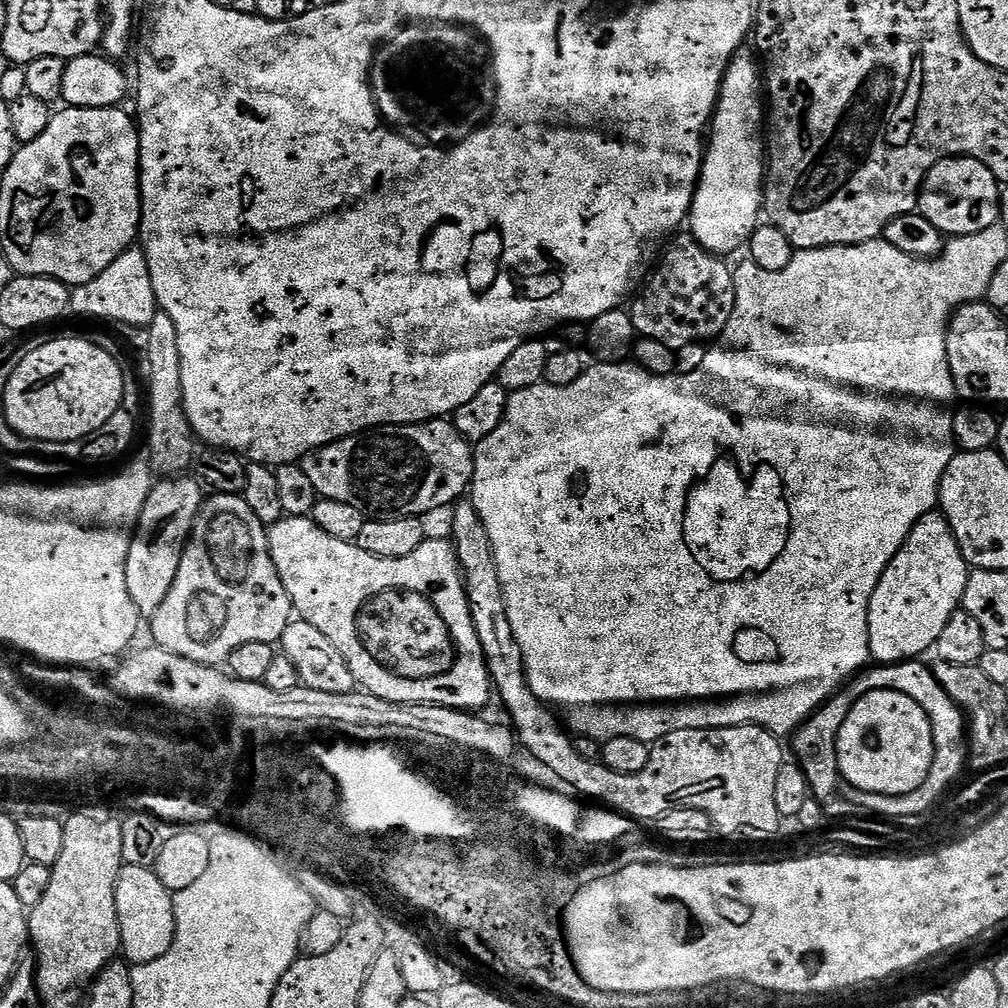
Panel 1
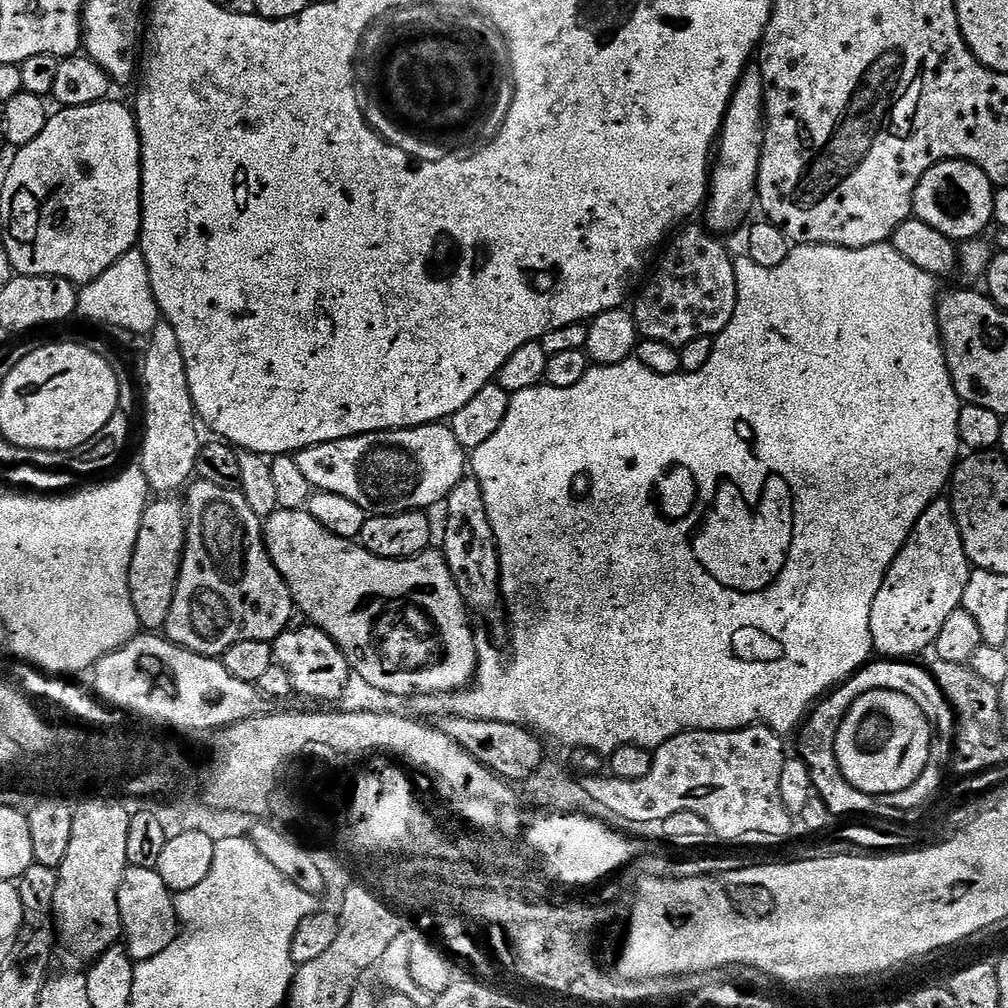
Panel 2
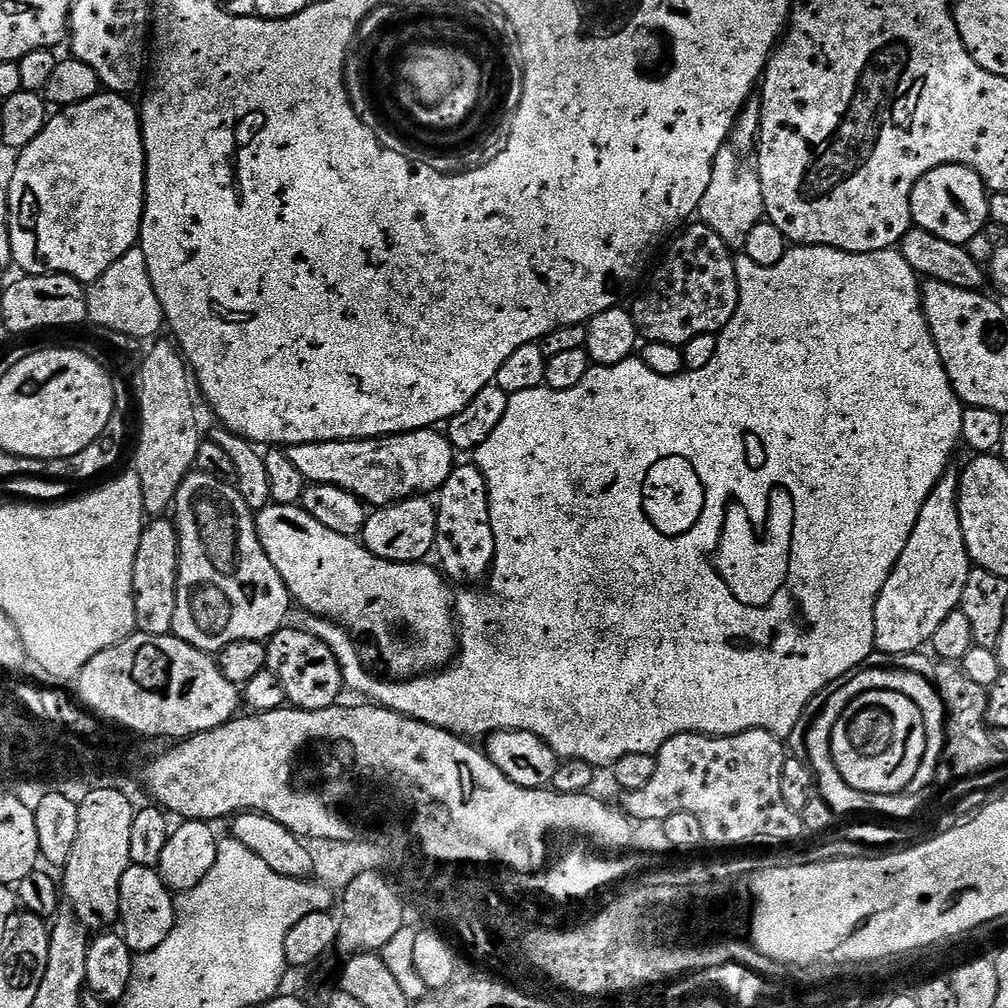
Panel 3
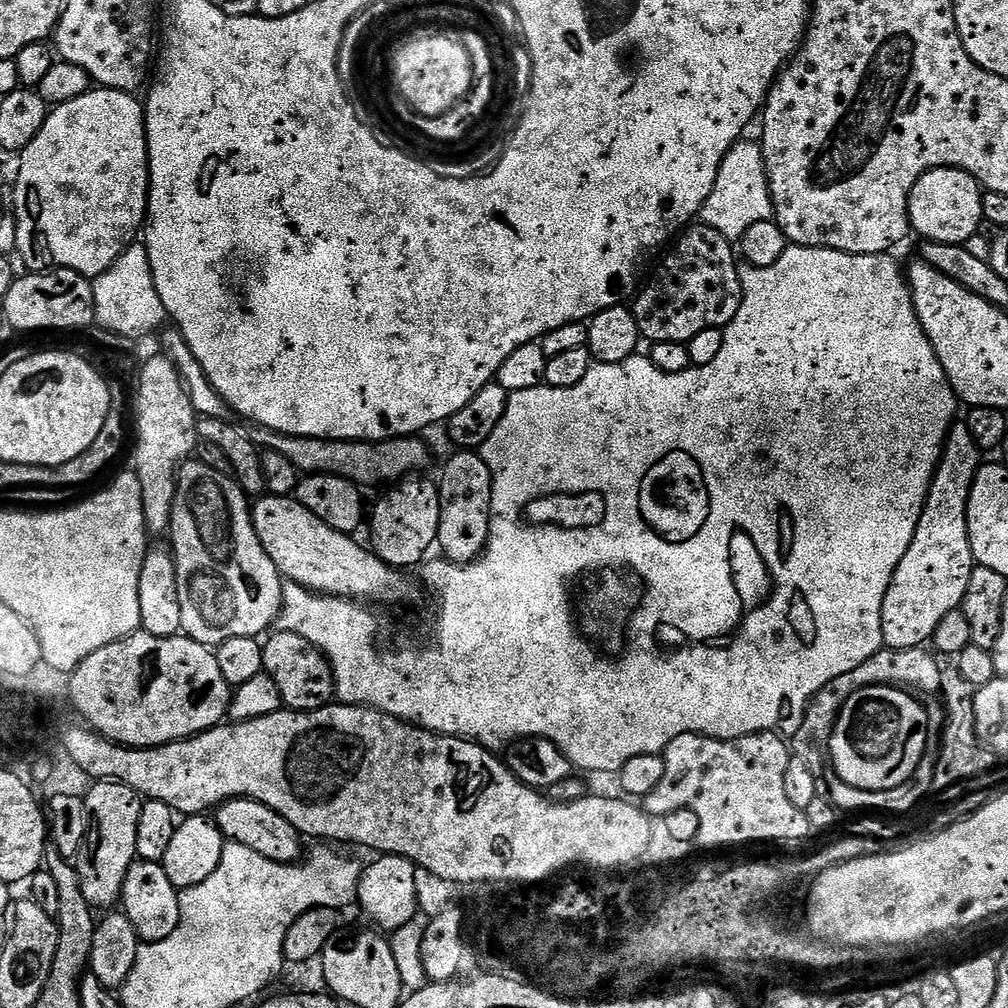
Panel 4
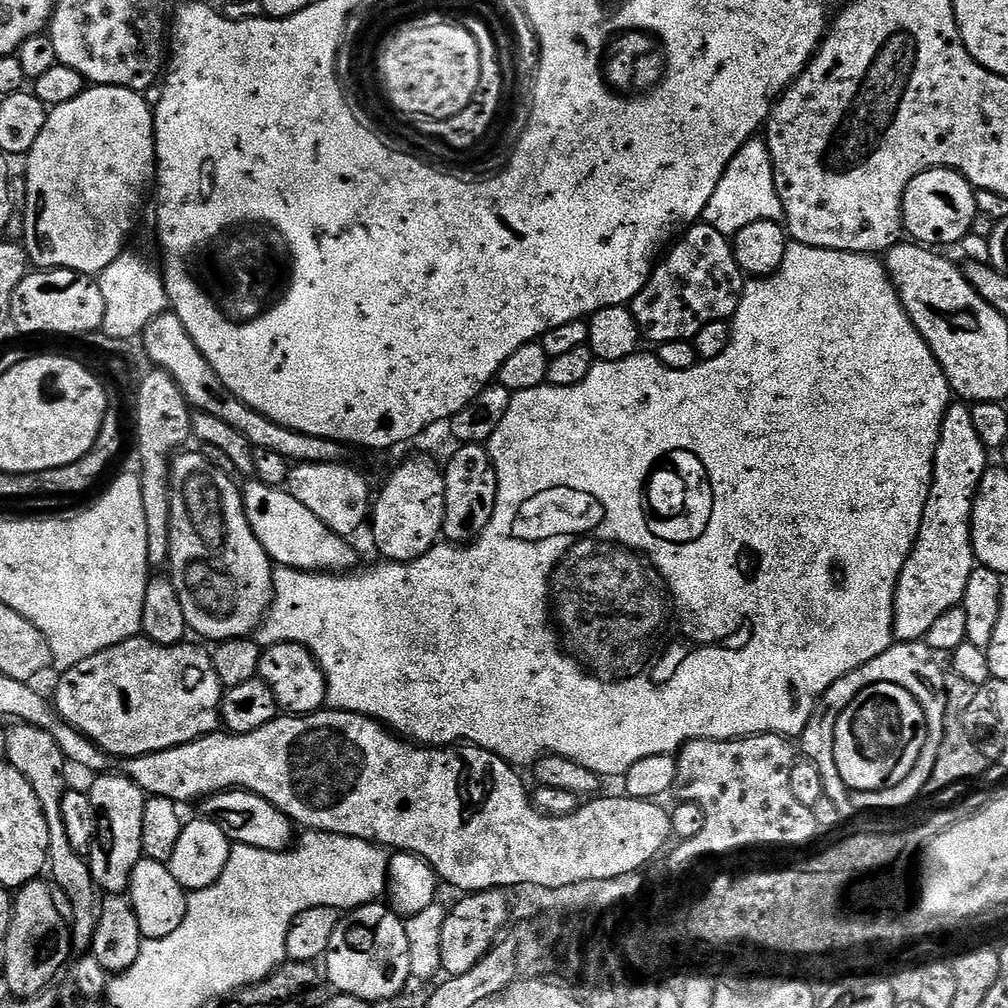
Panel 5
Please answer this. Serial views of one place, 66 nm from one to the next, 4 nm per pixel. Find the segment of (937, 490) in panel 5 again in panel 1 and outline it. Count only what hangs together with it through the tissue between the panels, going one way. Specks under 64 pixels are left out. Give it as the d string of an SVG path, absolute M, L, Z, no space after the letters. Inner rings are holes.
M933 510L924 515L910 530L902 550L894 554L890 566L886 566L886 574L878 582L878 590L870 598L868 611L868 650L871 659L877 665L899 664L905 660L923 657L923 652L935 649L938 634L946 627L946 622L961 607L968 581L970 565L964 561L960 544L956 540L948 520L943 512Z

